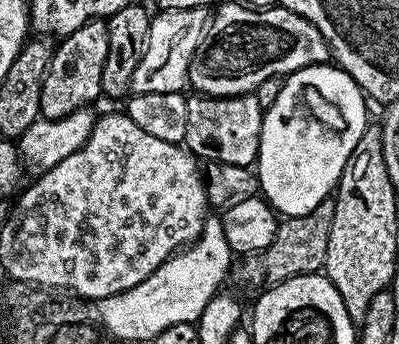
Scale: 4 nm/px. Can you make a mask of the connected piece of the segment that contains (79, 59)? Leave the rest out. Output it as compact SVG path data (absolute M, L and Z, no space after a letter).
M102 19L89 21L71 35L62 36L41 85L40 116L43 119L60 119L74 111L84 110L95 98L100 98L103 95L101 73L108 57L109 33Z

